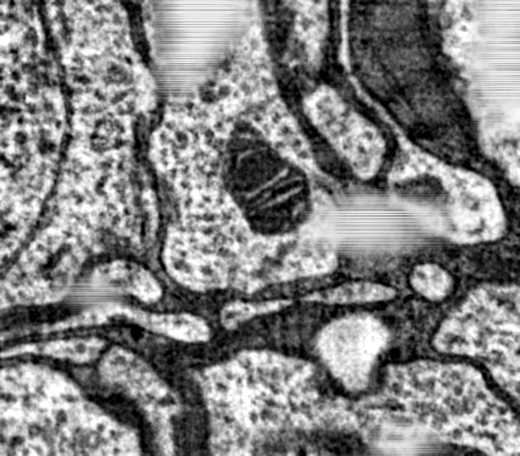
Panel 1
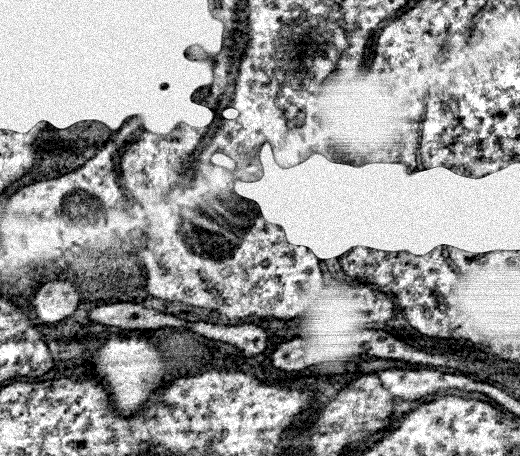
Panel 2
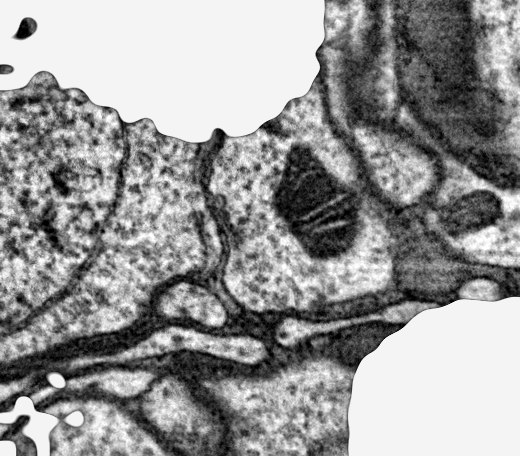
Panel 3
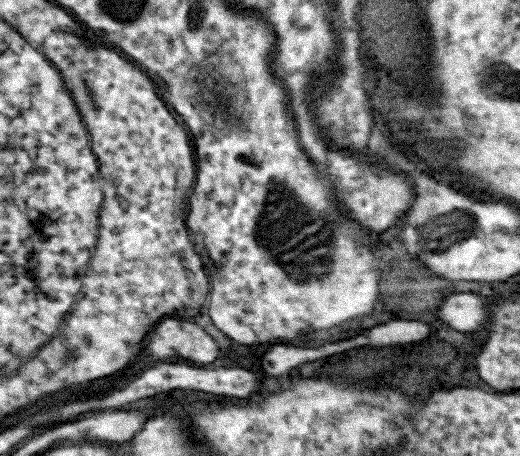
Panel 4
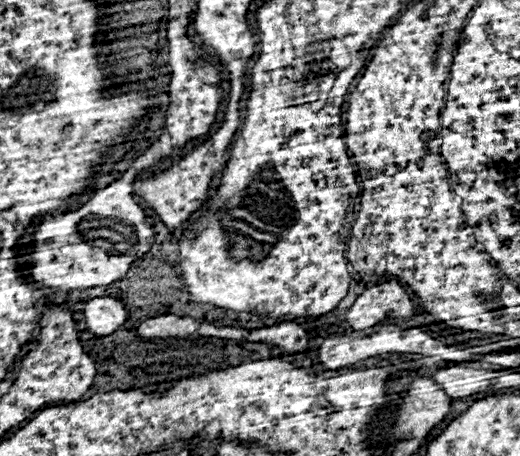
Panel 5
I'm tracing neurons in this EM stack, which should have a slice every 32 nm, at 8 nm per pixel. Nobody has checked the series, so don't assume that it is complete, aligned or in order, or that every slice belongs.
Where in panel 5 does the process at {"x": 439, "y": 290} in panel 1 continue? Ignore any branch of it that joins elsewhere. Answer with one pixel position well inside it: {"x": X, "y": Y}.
{"x": 102, "y": 315}

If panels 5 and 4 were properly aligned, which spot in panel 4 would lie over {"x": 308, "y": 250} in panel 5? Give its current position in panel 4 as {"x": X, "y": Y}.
{"x": 247, "y": 276}

